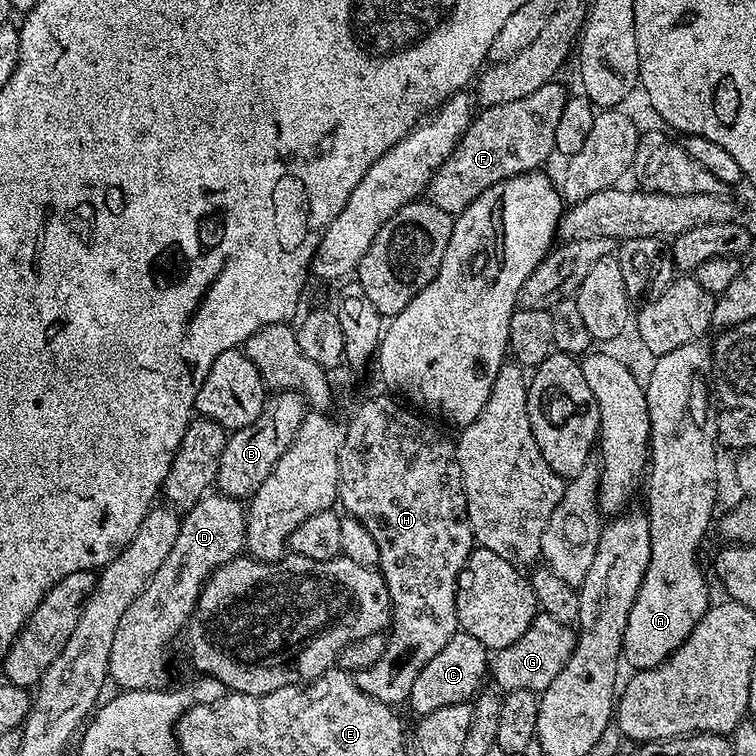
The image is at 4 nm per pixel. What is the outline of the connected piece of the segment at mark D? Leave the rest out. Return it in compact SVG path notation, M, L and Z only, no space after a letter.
M219 494L202 497L193 508L183 513L178 539L174 541L166 562L158 566L158 574L154 574L142 594L126 606L126 614L122 614L118 621L108 667L111 683L116 683L117 689L125 692L147 688L160 690L169 683L168 651L183 633L200 592L214 570L245 551L247 521L246 508L241 501Z

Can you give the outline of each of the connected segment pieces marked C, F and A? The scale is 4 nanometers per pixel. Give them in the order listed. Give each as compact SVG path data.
M458 630L454 634L454 638L450 638L450 642L446 642L446 646L442 646L440 653L434 654L434 658L430 658L430 662L426 662L426 666L422 666L422 674L418 674L414 687L410 689L410 698L406 702L407 707L412 707L416 711L415 715L421 717L426 714L434 714L434 710L442 710L442 706L467 704L477 692L481 691L483 684L480 683L486 680L489 672L489 649L484 648L482 642L478 642L478 638Z
M553 82L543 84L534 94L526 94L526 98L477 111L455 150L430 178L426 189L428 203L438 206L438 210L458 214L466 210L482 190L523 172L543 169L548 155L556 151L555 131L569 97L560 82Z
M704 342L687 344L686 346L678 346L678 350L670 350L670 354L662 354L655 357L651 361L652 369L648 372L648 380L644 384L644 393L646 394L646 406L650 414L650 467L646 472L646 484L648 480L648 508L646 507L646 515L648 525L650 526L650 566L646 566L646 574L642 578L642 586L638 590L638 594L634 598L634 606L630 606L630 618L626 618L626 630L624 631L624 650L623 659L626 661L629 669L639 670L641 668L653 668L658 666L666 658L670 658L670 654L674 654L674 650L678 650L678 646L682 646L682 642L686 642L686 638L690 638L690 634L694 630L694 626L698 626L698 622L708 613L710 607L710 599L708 600L708 580L704 577L704 572L700 569L700 560L696 555L700 552L700 543L704 540L704 535L708 532L708 527L713 527L714 516L712 520L712 511L716 508L716 496L718 489L716 484L716 460L718 457L718 445L716 442L716 416L712 412L712 404L714 405L714 396L710 391L710 377L713 375L712 366L712 349Z

